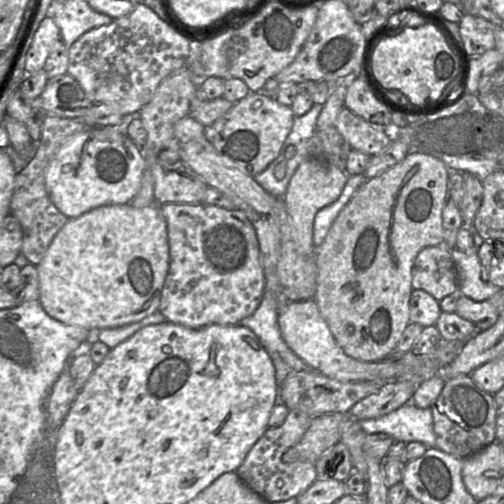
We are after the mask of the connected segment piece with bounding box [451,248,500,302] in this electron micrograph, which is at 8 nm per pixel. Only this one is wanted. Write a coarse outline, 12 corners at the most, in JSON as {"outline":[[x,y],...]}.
{"outline":[[451,249],[458,294],[481,302],[500,288],[485,279],[477,250]]}

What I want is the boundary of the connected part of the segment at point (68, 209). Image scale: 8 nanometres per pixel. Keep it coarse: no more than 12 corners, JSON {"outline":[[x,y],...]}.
{"outline":[[124,127],[67,137],[45,186],[68,219],[128,204],[146,161]]}

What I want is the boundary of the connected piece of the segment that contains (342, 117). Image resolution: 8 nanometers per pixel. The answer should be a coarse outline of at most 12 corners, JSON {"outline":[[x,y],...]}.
{"outline":[[346,107],[335,127],[352,149],[379,154],[392,141]]}

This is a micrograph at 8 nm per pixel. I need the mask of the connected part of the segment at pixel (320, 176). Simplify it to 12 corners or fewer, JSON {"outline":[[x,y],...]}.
{"outline":[[305,159],[282,200],[293,237],[315,256],[316,213],[340,196],[348,175]]}

